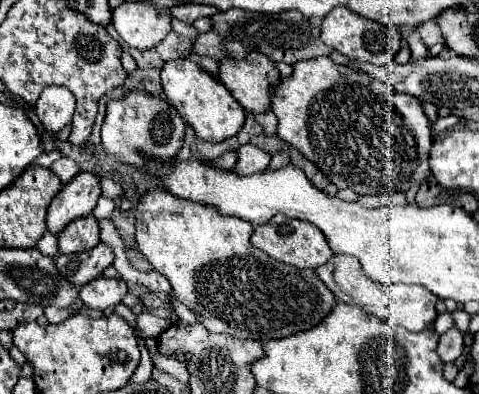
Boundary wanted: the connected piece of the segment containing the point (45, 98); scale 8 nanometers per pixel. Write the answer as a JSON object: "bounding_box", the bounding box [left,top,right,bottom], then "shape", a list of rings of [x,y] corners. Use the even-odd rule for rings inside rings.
{"bounding_box":[35,87,75,133],"shape":[[[45,87],[35,105],[39,121],[53,133],[71,123],[73,111],[75,111],[75,99],[71,91],[65,87]]]}

